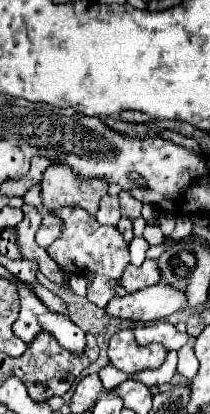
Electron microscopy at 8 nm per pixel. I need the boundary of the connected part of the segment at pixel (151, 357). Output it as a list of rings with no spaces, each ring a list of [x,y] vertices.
[[[121,330],[117,332],[109,342],[109,360],[111,364],[125,372],[125,374],[137,374],[141,370],[155,370],[159,368],[167,358],[167,350],[161,344],[151,346],[137,346],[133,338],[133,330]]]

